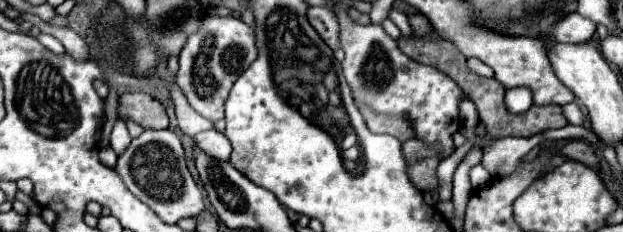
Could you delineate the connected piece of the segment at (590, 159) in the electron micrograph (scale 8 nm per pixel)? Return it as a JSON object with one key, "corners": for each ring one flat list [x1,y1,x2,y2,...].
{"corners":[[576,140,566,142,566,144,562,146,560,154,566,156,566,158,572,158,572,160,578,160,578,162,582,162,582,164,586,164,586,166,598,168,598,158,596,158,594,150,592,150,588,144,582,144,582,142,576,142]]}

